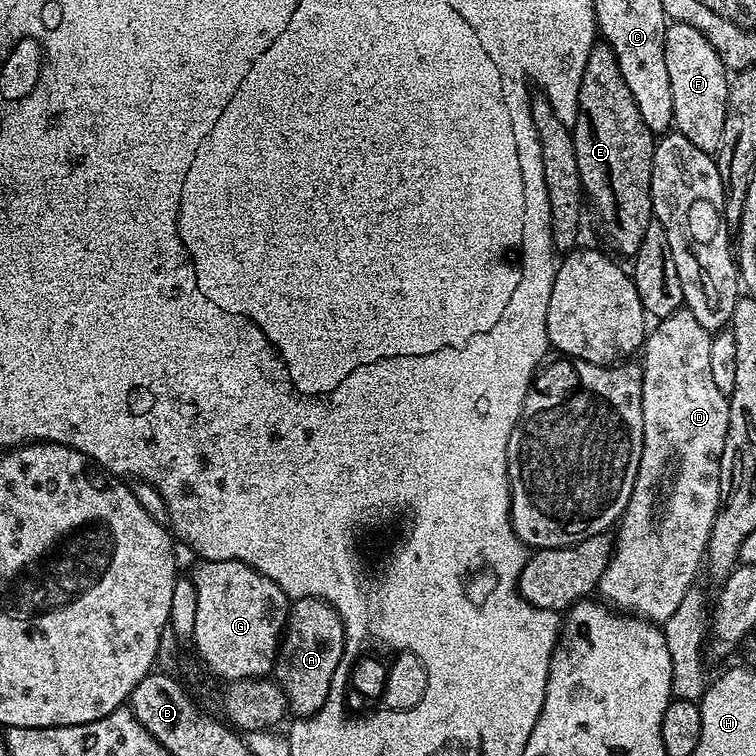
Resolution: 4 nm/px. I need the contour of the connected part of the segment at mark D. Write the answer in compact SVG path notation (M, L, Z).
M681 310L663 317L656 329L647 333L642 349L642 454L638 462L638 474L634 478L634 490L630 494L630 502L626 506L624 515L618 521L618 527L614 532L614 547L612 557L602 574L598 585L598 592L613 609L619 610L624 614L639 616L653 622L663 622L670 618L674 610L680 605L686 592L693 588L697 583L696 571L701 571L702 561L705 559L708 551L708 539L714 526L716 511L720 509L720 459L726 446L726 434L728 433L728 423L730 414L728 413L729 397L718 390L718 385L714 382L714 377L710 371L710 346L712 345L713 333L707 332L702 325L698 323L698 318L686 310Z

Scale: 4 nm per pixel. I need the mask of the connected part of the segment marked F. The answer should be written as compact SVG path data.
M672 22L664 30L666 70L670 73L670 90L674 93L675 131L680 132L698 150L715 154L722 142L722 130L726 126L726 94L729 73L722 58L710 46L710 42L694 26Z

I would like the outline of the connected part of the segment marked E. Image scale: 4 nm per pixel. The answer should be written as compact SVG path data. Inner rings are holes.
M603 42L593 44L586 61L585 73L582 74L581 89L578 90L579 115L574 123L572 141L578 158L578 174L580 186L589 205L596 207L604 228L608 231L608 240L628 258L635 257L642 246L642 234L646 234L646 226L654 219L652 215L652 159L656 149L654 134L642 122L642 114L638 114L638 106L634 102L634 94L630 94L630 86L626 86L626 78L622 78L622 70L618 70L616 55L612 47Z

